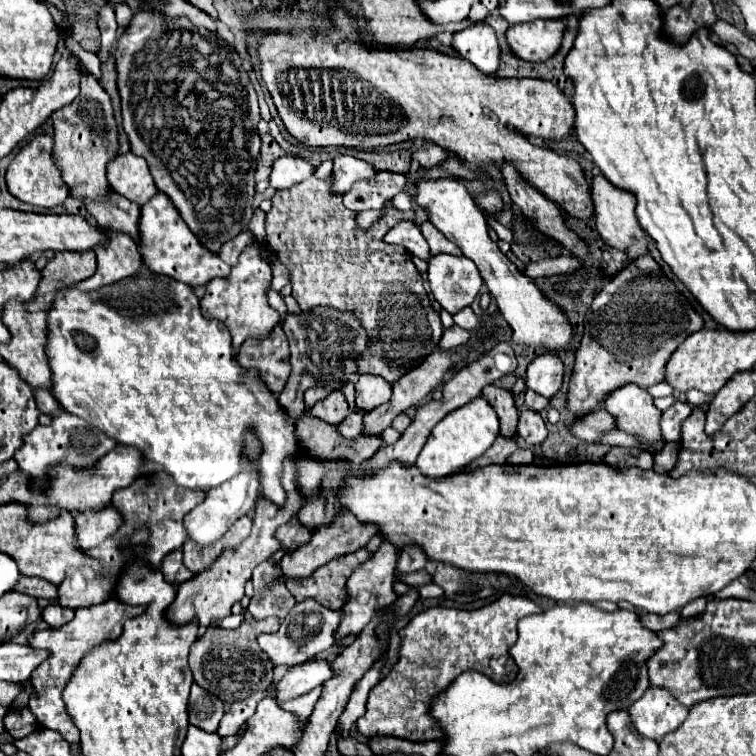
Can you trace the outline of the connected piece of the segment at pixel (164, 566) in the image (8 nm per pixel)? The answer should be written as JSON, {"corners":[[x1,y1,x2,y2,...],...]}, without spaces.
{"corners":[[175,550,175,552,167,554,167,556,163,558,159,570,161,570,163,578,165,578,169,584,173,584,173,586,177,586,177,584,181,584,181,582,185,582,185,580,189,580,189,578,193,576,193,574,183,566,183,554,181,554,181,550]]}

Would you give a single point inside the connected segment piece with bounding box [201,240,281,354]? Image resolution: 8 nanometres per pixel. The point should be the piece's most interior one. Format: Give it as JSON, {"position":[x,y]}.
{"position":[240,301]}

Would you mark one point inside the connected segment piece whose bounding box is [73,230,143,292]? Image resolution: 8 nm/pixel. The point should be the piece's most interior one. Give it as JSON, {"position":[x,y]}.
{"position":[121,259]}

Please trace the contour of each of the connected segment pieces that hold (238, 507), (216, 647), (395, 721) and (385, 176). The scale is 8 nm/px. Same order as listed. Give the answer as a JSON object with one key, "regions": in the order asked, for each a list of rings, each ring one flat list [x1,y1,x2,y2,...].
{"regions":[[[249,470,249,472,241,472,237,474,237,478,231,478,229,482,223,482,221,486,213,488,207,492,205,500,195,506,189,514,185,514,183,524,187,530,187,538,197,542,199,546,211,546,213,542,217,542,233,522,237,522,241,516,245,516,259,500,259,478,257,472]],[[265,618,265,620,243,620,243,624,235,630,223,630,217,626,209,626,203,636,197,638,197,642,191,646,189,654,189,666,193,672,195,682,205,688,207,692,221,698,225,704,239,702,243,698,249,698,255,692,267,690,273,684,273,662,269,662,267,654,259,648,257,636,261,632,277,632,279,620,277,618]],[[503,594,479,610,429,608,415,614,411,622,399,630,399,660,371,690,367,712,357,720,357,732,365,740,375,736,393,736,411,742,439,740,441,730,429,718,431,696,447,688,449,682,465,670,485,672,485,676,497,684,511,682,517,674,517,666,509,656,509,648,517,642,517,622,533,612,539,612,539,606,529,598]],[[379,172,369,180,357,182,349,192,345,192,343,204,345,208,353,208,355,212,381,208,391,196,403,192,409,180,403,174,395,172]]]}

